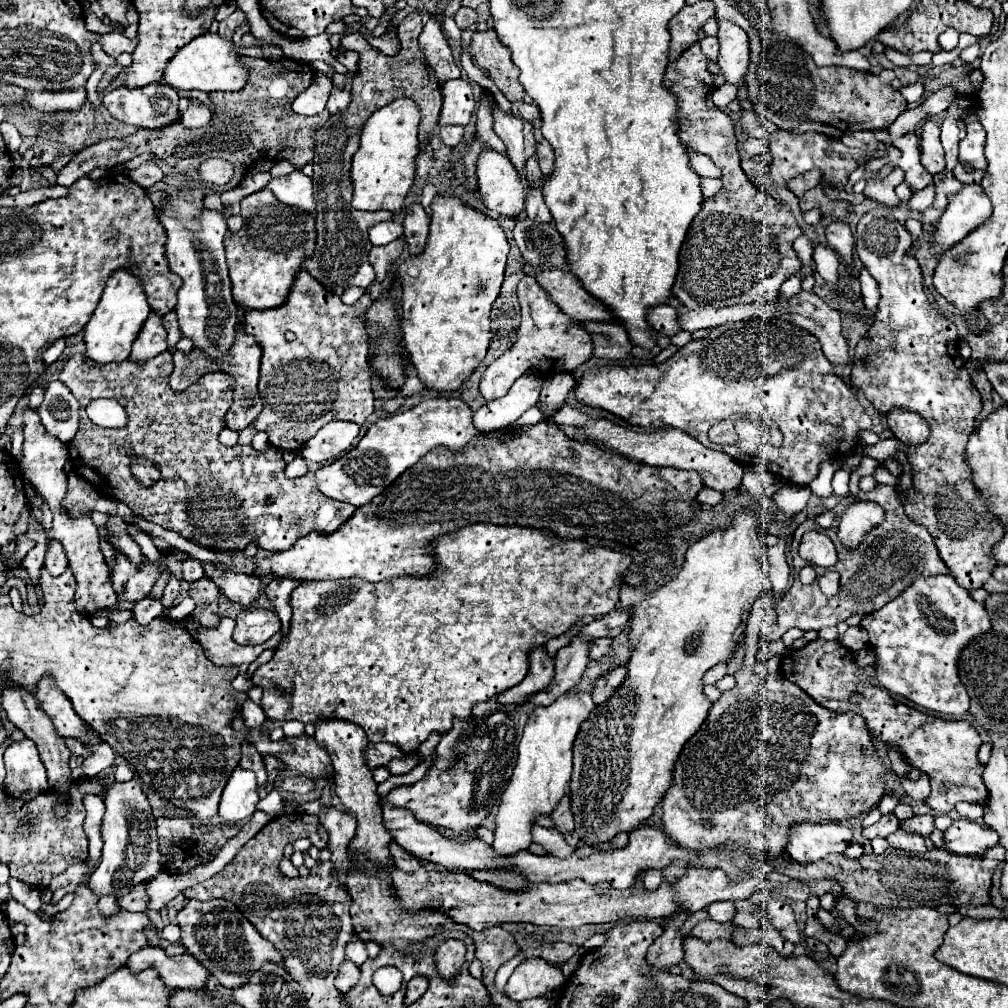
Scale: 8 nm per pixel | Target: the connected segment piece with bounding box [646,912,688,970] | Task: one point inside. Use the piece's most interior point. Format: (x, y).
(667, 950)

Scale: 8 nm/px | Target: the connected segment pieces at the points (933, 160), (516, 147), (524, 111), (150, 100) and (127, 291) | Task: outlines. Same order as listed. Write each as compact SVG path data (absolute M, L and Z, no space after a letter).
M924 122L922 126L922 166L930 174L938 174L946 168L946 156L940 144L940 128L936 122Z
M500 108L494 110L494 132L500 136L500 140L506 146L506 156L516 166L516 172L520 172L520 178L524 178L524 122L522 118L512 118L504 114Z
M524 102L524 104L518 108L518 112L520 112L520 116L522 116L524 120L528 120L528 122L534 122L534 120L540 118L540 110L538 110L536 104L526 104L526 102Z
M148 84L144 88L114 88L114 90L108 90L102 98L102 104L108 108L108 112L126 122L126 124L132 124L132 126L138 126L138 128L162 128L162 126L168 126L172 122L176 122L180 118L180 112L178 112L178 92L170 86L164 86L164 84Z
M120 268L108 278L98 308L94 310L90 322L84 326L84 342L86 342L86 356L98 364L122 362L130 354L130 346L138 336L144 320L150 314L150 306L146 302L144 284L140 278L132 274L130 268Z

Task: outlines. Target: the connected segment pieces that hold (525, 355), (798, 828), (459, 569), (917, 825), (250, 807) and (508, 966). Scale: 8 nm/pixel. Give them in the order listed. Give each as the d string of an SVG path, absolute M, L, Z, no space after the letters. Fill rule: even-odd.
M524 276L518 284L518 302L520 302L520 326L518 326L518 340L516 344L506 350L500 358L496 358L480 380L480 394L486 400L494 400L504 396L514 380L518 380L522 374L534 370L540 376L548 378L556 372L572 372L580 364L584 364L592 354L592 338L580 324L576 324L568 314L560 312L552 300L548 300L548 294L532 276Z
M836 822L794 824L788 836L786 852L796 862L808 864L820 860L826 854L844 852L844 848L850 844L850 838L852 830L844 824Z
M478 522L472 526L464 526L456 532L438 536L428 544L426 548L434 558L434 572L428 576L398 576L392 580L382 582L366 582L366 580L344 580L344 582L312 582L302 580L290 594L290 606L292 606L292 626L288 636L280 642L276 648L272 660L264 666L260 666L252 674L252 682L256 686L264 688L260 706L264 708L266 716L270 720L302 720L316 724L320 718L342 718L348 722L354 722L364 728L366 736L374 736L374 742L390 742L404 752L414 752L418 746L430 736L432 730L438 730L440 734L448 732L452 728L452 718L468 718L470 710L476 702L490 700L492 696L504 692L506 688L516 686L524 680L528 668L530 668L530 652L532 648L546 646L546 642L554 636L566 634L582 616L600 616L612 610L612 606L618 604L618 592L624 584L624 572L632 564L632 558L606 548L596 546L590 548L584 540L570 540L560 538L552 532L544 532L540 528L528 528L528 526L500 526L500 524L488 524ZM276 686L286 690L286 696L280 696Z
M926 814L926 816L914 816L908 820L900 822L900 828L904 832L912 832L912 834L920 834L920 836L930 836L930 832L934 830L934 816Z
M238 766L222 792L218 818L226 820L224 824L240 824L256 812L258 800L260 798L256 792L256 776L250 770Z
M520 952L518 956L514 956L512 960L508 960L506 964L502 964L502 966L500 966L500 970L498 970L498 974L496 974L496 980L494 980L496 990L504 992L504 988L506 988L506 982L508 982L508 978L510 978L510 974L512 974L512 972L514 972L514 968L516 968L520 962L524 962L524 960L526 960L526 956Z

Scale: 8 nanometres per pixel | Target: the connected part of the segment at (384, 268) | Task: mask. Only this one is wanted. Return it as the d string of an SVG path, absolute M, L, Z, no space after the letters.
M394 240L386 246L374 246L369 254L369 262L376 272L376 282L384 282L388 276L390 266L398 260L398 256L402 254L402 240Z

